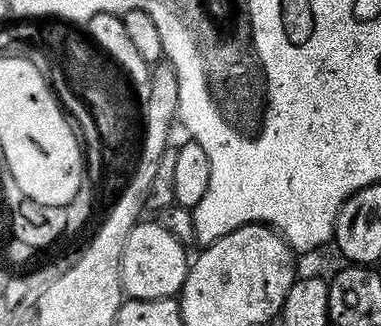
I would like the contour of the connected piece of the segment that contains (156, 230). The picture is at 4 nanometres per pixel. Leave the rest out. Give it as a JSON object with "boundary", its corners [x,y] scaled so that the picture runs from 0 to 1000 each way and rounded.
{"boundary":[[[415,678],[399,684],[360,681],[357,693],[341,702],[331,727],[331,752],[320,764],[315,791],[315,877],[323,902],[341,917],[446,917],[470,908],[486,890],[483,865],[493,847],[499,816],[499,782],[491,782],[486,748],[470,745]]]}

